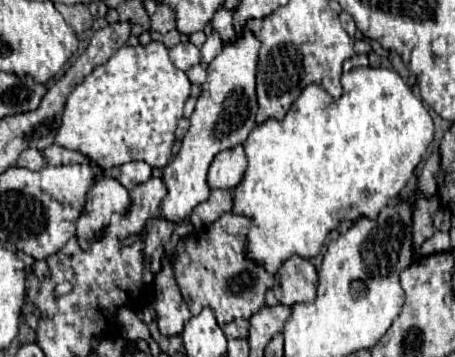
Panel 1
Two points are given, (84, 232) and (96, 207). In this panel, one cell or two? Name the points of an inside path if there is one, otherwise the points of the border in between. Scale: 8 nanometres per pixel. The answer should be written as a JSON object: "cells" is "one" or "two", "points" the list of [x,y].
{"cells":"one","points":[[90,220]]}

